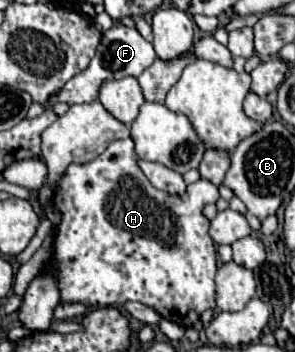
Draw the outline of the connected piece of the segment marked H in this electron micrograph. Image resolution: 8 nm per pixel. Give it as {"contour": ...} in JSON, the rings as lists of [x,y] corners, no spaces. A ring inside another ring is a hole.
{"contour":[[[131,138],[115,140],[95,160],[85,164],[73,162],[61,174],[57,190],[53,192],[53,206],[61,214],[61,222],[53,238],[53,256],[45,264],[43,274],[49,274],[57,280],[61,302],[81,302],[91,308],[105,308],[105,306],[121,306],[127,300],[135,300],[153,308],[163,318],[189,328],[195,322],[199,322],[201,314],[207,308],[215,308],[217,252],[209,234],[183,234],[183,230],[189,232],[209,230],[209,220],[201,214],[201,210],[205,204],[217,202],[219,190],[211,186],[211,182],[199,180],[195,184],[189,184],[183,196],[167,194],[163,190],[153,188],[147,182],[135,158],[137,156]],[[161,236],[169,236],[173,244],[167,244],[167,240],[163,240]]]}

